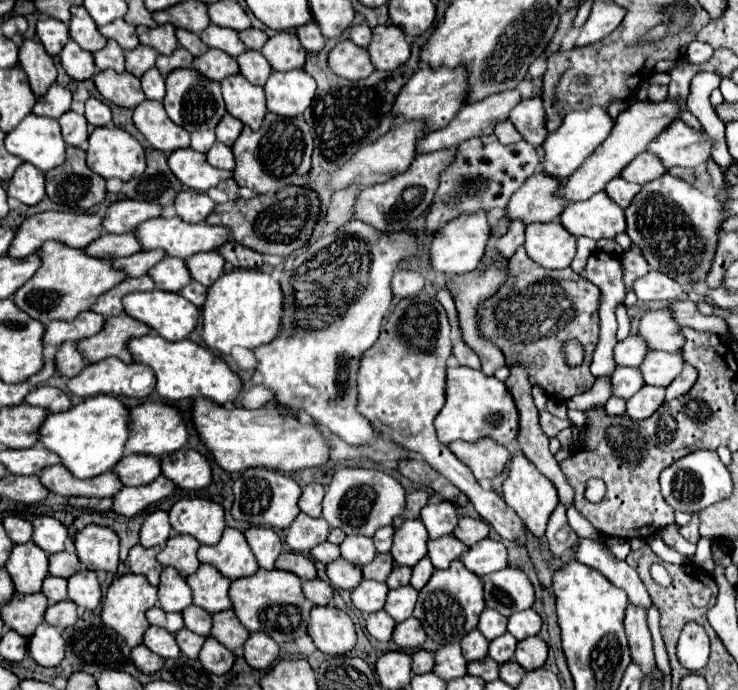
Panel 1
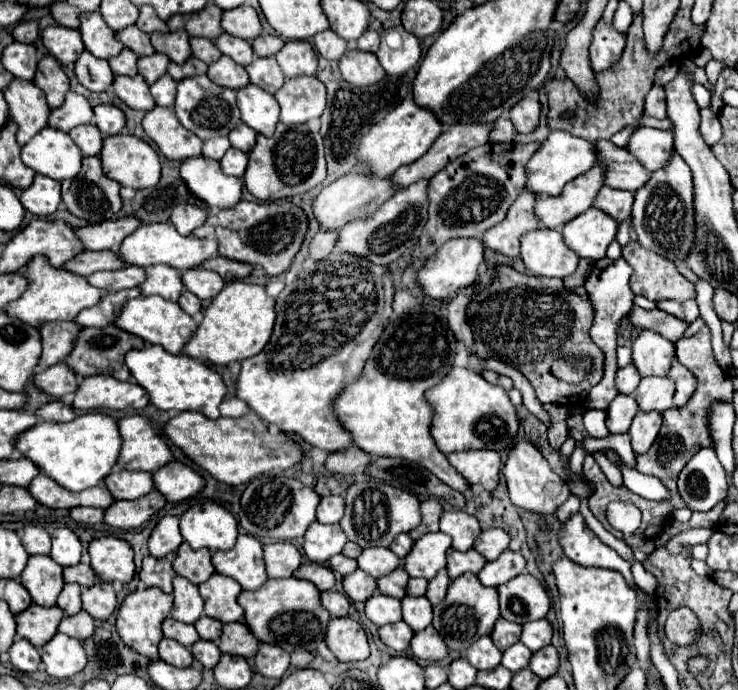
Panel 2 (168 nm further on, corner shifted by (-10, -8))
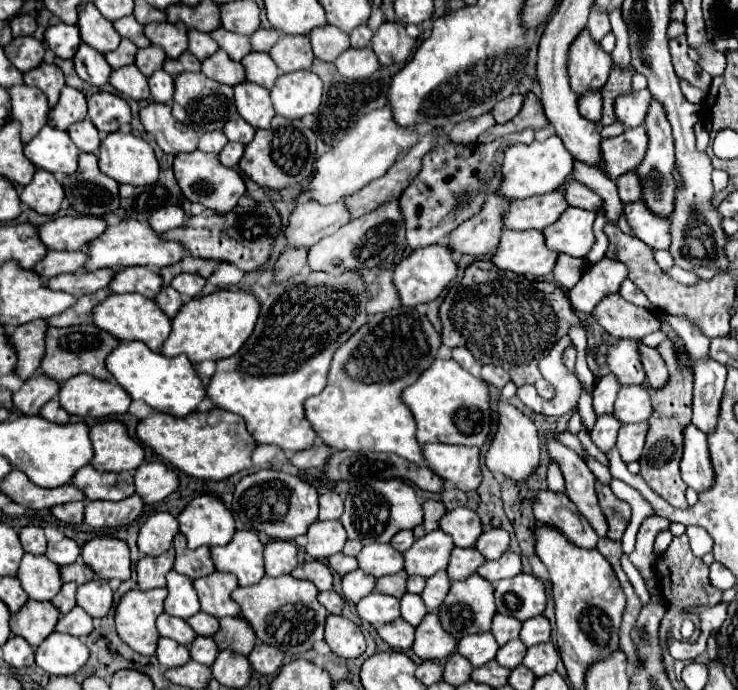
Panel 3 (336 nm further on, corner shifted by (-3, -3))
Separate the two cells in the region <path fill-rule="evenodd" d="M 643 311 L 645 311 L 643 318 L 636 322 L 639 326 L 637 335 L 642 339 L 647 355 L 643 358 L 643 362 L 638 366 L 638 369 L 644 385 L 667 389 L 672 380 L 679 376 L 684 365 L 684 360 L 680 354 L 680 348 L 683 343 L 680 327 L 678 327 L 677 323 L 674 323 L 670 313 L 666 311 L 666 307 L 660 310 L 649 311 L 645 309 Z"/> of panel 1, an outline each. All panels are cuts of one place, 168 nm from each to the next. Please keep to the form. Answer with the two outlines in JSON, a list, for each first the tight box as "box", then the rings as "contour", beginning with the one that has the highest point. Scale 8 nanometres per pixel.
[{"box":[637,307,683,352],"contour":[[[666,307],[660,310],[643,310],[643,318],[637,320],[637,335],[646,351],[678,352],[683,343],[680,327],[674,323]]]},{"box":[639,351,684,389],"contour":[[[647,351],[639,372],[644,385],[667,389],[683,369],[684,360],[678,352]]]}]

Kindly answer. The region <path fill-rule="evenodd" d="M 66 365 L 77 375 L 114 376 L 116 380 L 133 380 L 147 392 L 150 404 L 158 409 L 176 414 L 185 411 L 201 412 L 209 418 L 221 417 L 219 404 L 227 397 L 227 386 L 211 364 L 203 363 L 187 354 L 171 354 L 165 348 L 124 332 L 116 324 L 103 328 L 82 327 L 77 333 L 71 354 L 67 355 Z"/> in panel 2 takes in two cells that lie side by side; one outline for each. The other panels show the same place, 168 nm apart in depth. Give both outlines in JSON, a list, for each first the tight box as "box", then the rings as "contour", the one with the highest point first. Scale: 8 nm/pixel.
[{"box":[66,324,146,381],"contour":[[[108,324],[103,328],[82,327],[77,333],[71,354],[67,355],[66,365],[72,368],[72,371],[77,375],[85,377],[110,375],[114,376],[116,380],[130,381],[132,374],[127,364],[124,364],[125,355],[130,350],[143,349],[145,346],[146,343],[143,339],[129,332],[124,332],[116,324]]]},{"box":[124,343,227,418],"contour":[[[146,343],[143,349],[130,350],[125,355],[124,364],[127,364],[132,374],[132,380],[147,392],[150,404],[158,409],[176,414],[185,411],[201,412],[209,418],[221,417],[219,404],[227,397],[227,386],[211,364],[203,363],[187,354],[171,354],[165,348]]]}]

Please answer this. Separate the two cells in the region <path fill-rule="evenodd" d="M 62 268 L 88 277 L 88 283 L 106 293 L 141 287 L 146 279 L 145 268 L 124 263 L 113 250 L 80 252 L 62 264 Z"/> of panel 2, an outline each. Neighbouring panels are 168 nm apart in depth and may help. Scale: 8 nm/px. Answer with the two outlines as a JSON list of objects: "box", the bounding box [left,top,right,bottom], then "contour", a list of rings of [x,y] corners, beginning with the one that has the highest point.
[{"box":[62,250,124,277],"contour":[[[113,250],[80,252],[66,264],[62,264],[62,268],[68,272],[85,277],[100,270],[120,270],[124,266],[124,260]]]},{"box":[88,264,146,293],"contour":[[[126,264],[120,270],[100,270],[91,273],[88,283],[106,293],[115,293],[118,290],[141,287],[144,279],[146,279],[145,268]]]}]

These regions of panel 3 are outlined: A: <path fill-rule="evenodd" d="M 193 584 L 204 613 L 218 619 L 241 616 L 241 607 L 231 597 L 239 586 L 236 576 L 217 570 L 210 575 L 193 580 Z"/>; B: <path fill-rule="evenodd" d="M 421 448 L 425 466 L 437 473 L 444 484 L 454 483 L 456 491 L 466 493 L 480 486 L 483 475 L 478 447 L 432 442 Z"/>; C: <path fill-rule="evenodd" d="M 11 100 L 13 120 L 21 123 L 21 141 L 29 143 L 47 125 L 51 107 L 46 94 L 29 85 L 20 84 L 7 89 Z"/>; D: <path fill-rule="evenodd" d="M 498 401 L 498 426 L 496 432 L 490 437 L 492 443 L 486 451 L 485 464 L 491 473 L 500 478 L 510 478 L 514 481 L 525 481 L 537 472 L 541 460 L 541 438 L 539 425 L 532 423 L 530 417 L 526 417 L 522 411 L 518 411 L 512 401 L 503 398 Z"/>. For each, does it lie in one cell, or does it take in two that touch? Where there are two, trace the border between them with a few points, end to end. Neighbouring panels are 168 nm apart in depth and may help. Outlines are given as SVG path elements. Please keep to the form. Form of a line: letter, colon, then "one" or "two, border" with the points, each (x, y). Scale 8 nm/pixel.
A: one
B: one
C: one
D: one

